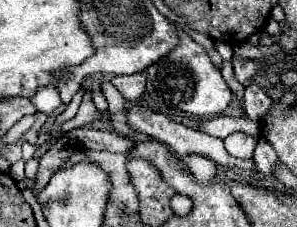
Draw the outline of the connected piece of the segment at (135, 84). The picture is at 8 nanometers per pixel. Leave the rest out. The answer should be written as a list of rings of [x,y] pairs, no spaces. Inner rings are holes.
[[[135,72],[129,76],[115,76],[111,82],[127,102],[135,102],[145,92],[145,80],[143,72]]]

